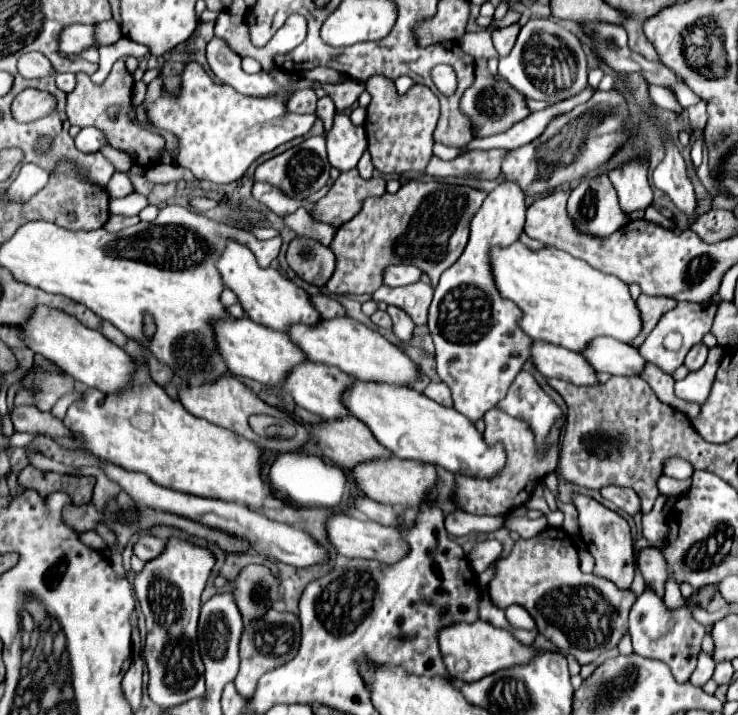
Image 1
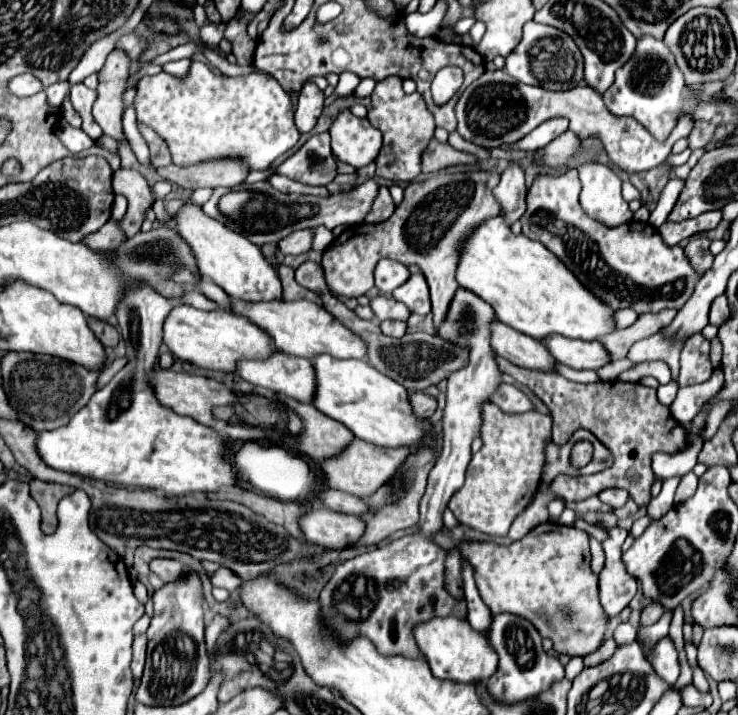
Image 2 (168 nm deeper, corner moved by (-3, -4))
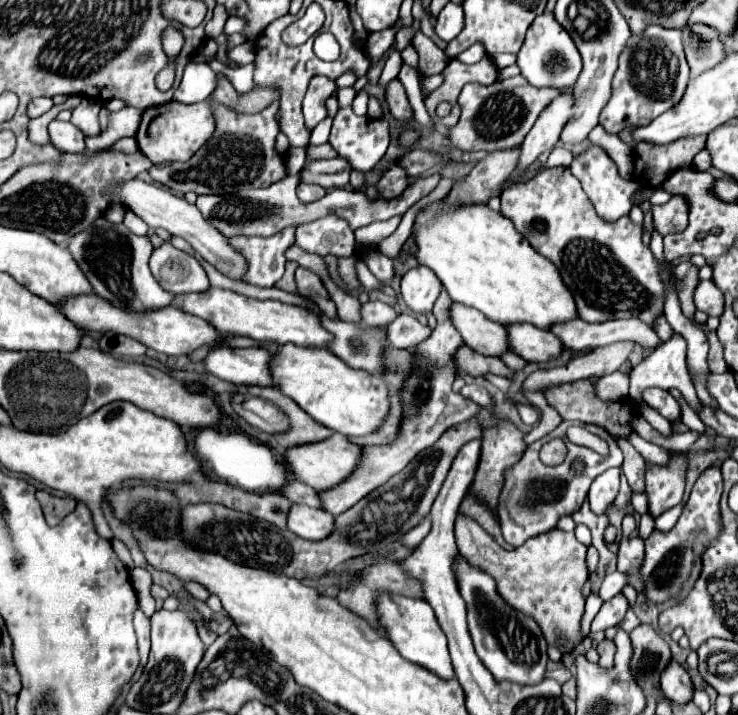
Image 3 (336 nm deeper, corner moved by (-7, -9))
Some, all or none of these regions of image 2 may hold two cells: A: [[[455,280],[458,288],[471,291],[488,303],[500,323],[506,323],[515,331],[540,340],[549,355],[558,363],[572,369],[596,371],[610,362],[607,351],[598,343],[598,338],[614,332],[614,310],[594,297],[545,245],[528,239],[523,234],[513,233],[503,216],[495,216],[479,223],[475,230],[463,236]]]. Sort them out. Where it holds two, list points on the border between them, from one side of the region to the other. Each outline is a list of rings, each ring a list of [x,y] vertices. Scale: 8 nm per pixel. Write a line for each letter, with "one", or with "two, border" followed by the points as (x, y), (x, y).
A: two, border (539, 339), (547, 334), (557, 333), (568, 338), (597, 340)

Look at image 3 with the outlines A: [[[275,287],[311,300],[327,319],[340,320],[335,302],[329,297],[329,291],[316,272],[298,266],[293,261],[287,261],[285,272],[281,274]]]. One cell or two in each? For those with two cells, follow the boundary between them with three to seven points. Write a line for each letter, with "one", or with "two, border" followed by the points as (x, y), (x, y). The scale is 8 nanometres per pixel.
A: two, border (298, 266), (294, 272), (294, 281), (296, 289), (302, 296)

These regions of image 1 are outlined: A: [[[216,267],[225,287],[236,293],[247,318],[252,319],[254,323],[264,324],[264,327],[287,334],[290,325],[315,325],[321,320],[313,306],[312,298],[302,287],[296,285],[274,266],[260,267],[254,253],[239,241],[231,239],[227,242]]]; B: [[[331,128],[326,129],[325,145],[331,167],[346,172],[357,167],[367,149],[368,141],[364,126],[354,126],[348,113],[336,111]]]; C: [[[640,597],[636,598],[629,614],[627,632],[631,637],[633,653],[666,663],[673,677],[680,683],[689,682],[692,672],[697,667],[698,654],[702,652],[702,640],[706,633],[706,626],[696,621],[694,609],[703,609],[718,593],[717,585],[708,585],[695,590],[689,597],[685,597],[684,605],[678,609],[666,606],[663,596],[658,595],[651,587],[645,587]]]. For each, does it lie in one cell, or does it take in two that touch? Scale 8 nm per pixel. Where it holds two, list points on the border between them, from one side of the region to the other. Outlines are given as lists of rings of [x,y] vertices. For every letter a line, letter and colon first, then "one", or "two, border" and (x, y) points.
A: one
B: one
C: one

